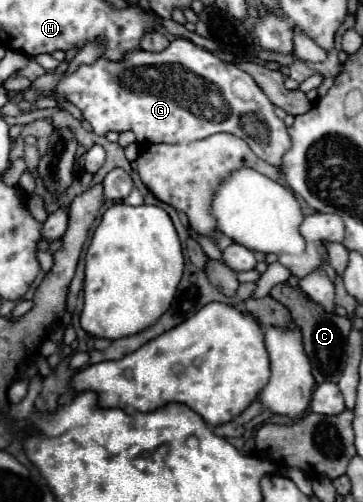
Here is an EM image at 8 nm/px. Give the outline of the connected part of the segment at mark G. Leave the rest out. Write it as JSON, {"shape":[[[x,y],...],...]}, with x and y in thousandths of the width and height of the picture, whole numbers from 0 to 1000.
{"shape":[[[479,78],[452,102],[408,106],[408,102],[364,102],[342,122],[298,122],[275,114],[259,129],[226,129],[198,149],[182,149],[160,185],[187,193],[204,205],[231,237],[253,249],[264,269],[292,269],[298,261],[369,261],[380,285],[468,285],[468,289],[512,289],[534,277],[567,277],[590,265],[639,265],[672,277],[689,297],[733,325],[771,333],[782,305],[804,293],[799,269],[777,237],[760,233],[755,209],[727,189],[727,181],[705,169],[705,161],[672,145],[656,129],[623,125],[590,106],[534,90],[523,78]]]}

